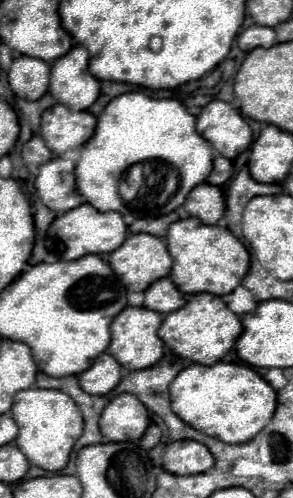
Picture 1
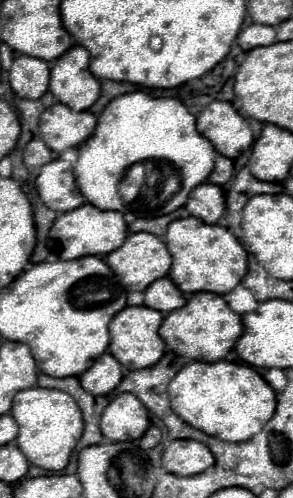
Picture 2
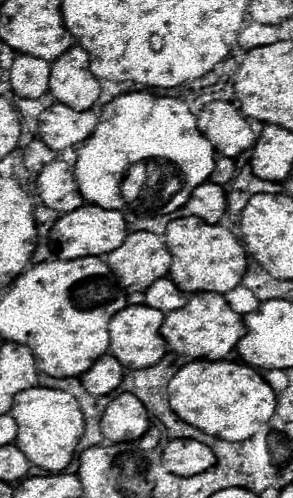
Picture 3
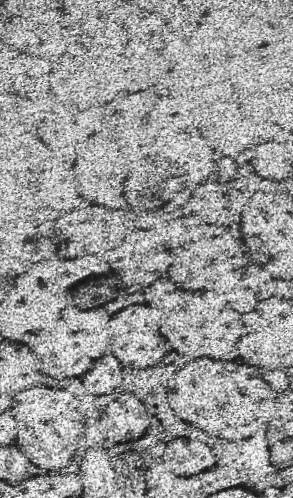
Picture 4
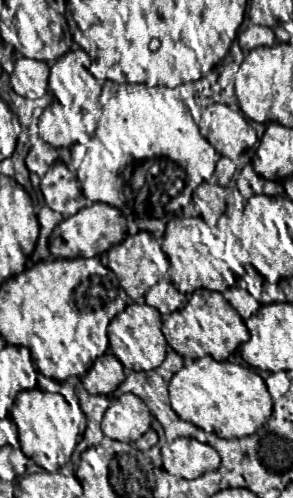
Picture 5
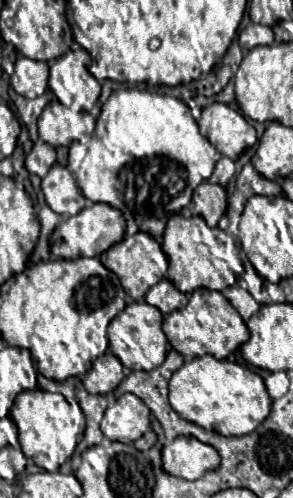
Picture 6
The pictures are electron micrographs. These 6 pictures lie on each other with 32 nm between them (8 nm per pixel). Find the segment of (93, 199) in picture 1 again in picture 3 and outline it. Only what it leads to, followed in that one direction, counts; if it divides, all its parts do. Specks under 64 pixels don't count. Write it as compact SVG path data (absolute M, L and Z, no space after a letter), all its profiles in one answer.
M140 90L140 92L128 92L128 94L120 94L116 96L112 102L108 102L104 106L102 112L102 120L96 126L94 134L88 140L82 140L76 146L78 152L78 160L76 160L76 180L80 186L80 192L84 194L84 198L92 204L98 204L102 208L112 208L112 210L124 210L126 208L126 200L122 196L118 196L118 186L120 180L124 178L122 172L128 172L128 168L136 162L144 162L150 170L150 178L154 174L156 180L148 180L148 214L150 216L164 216L174 212L176 208L184 206L192 194L192 190L206 182L216 166L216 150L212 148L212 144L196 130L196 120L190 114L190 110L178 102L176 98L168 98L168 96L154 96L148 90Z

